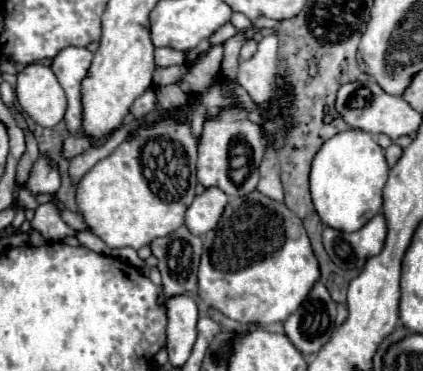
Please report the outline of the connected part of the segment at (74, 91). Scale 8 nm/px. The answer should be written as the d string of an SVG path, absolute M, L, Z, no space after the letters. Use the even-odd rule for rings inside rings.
M66 47L52 59L52 71L68 97L66 123L74 135L82 133L82 105L80 105L80 81L84 79L92 61L92 53L80 47Z

